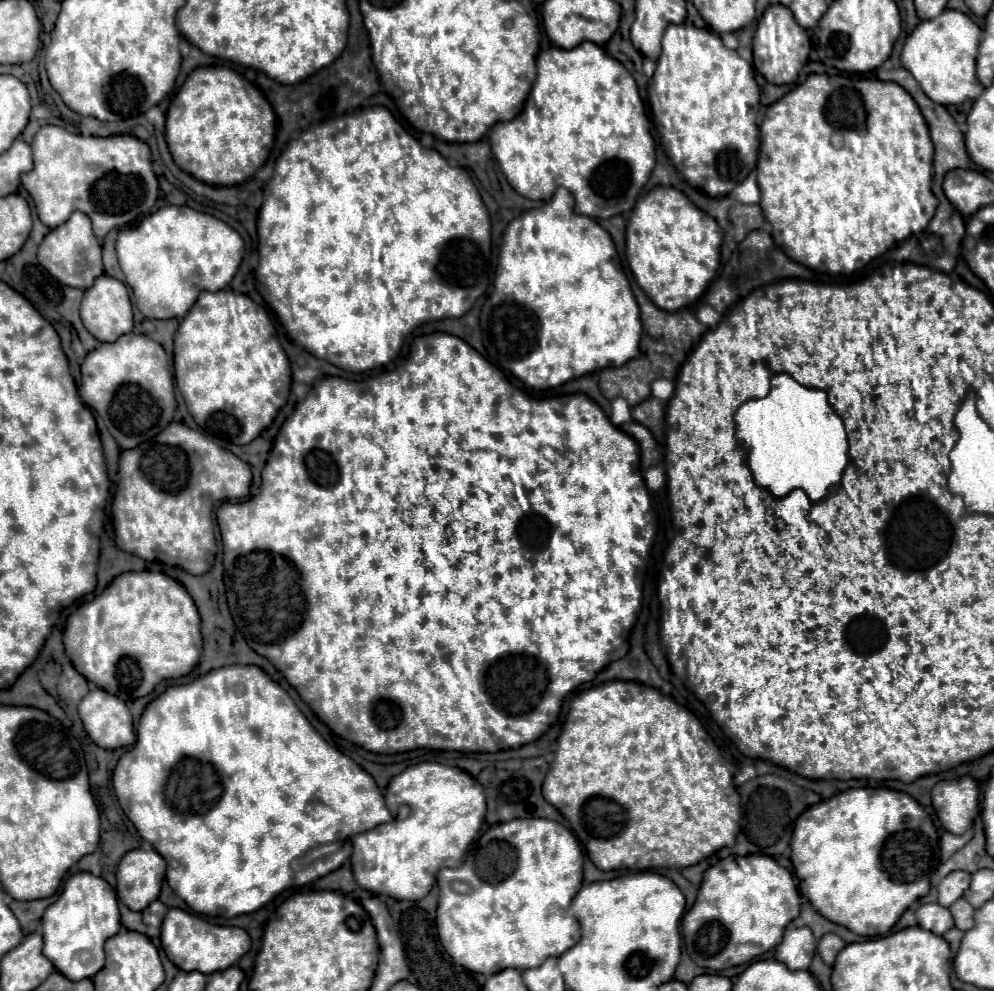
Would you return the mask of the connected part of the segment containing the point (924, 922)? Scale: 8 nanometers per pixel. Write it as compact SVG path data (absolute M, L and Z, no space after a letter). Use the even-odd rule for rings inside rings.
M922 904L916 910L916 920L922 928L942 936L946 930L950 930L954 926L954 918L950 914L948 908L940 906L940 904Z

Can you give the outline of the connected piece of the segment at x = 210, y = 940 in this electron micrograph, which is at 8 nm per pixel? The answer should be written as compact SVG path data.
M170 908L162 922L162 948L180 970L212 974L236 964L250 950L250 936L238 926L218 926L198 914L186 912L182 908Z

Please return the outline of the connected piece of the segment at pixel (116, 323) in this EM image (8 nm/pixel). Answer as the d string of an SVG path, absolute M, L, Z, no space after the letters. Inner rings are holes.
M102 274L84 292L84 300L82 300L82 306L80 306L80 316L82 316L82 322L84 322L86 330L100 342L114 342L122 334L128 334L132 330L132 304L130 304L126 286L120 280Z

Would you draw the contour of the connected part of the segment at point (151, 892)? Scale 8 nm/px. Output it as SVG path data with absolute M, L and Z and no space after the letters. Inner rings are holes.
M130 850L116 868L118 898L130 910L144 910L160 894L166 862L156 850Z

